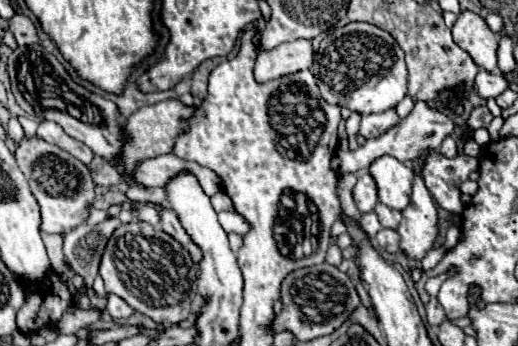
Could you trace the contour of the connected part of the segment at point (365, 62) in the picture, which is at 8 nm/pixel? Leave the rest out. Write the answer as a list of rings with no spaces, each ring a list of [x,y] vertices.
[[[356,21],[330,31],[314,53],[312,71],[320,93],[328,103],[348,107],[360,115],[382,113],[396,107],[406,95],[408,71],[404,51],[390,33],[370,23]]]

